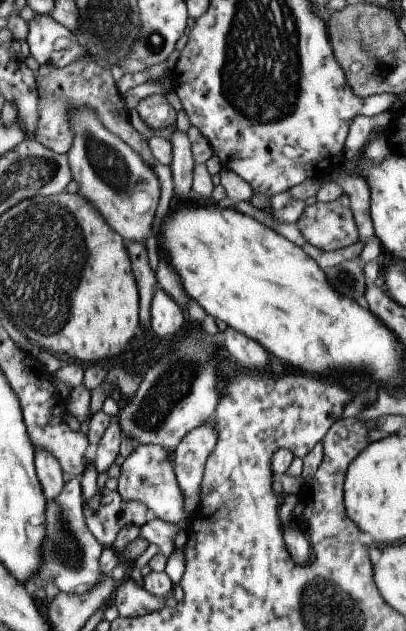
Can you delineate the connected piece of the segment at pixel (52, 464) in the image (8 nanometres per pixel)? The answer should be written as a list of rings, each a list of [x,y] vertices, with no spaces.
[[[34,449],[34,467],[44,498],[55,499],[64,485],[59,463],[49,451]]]

